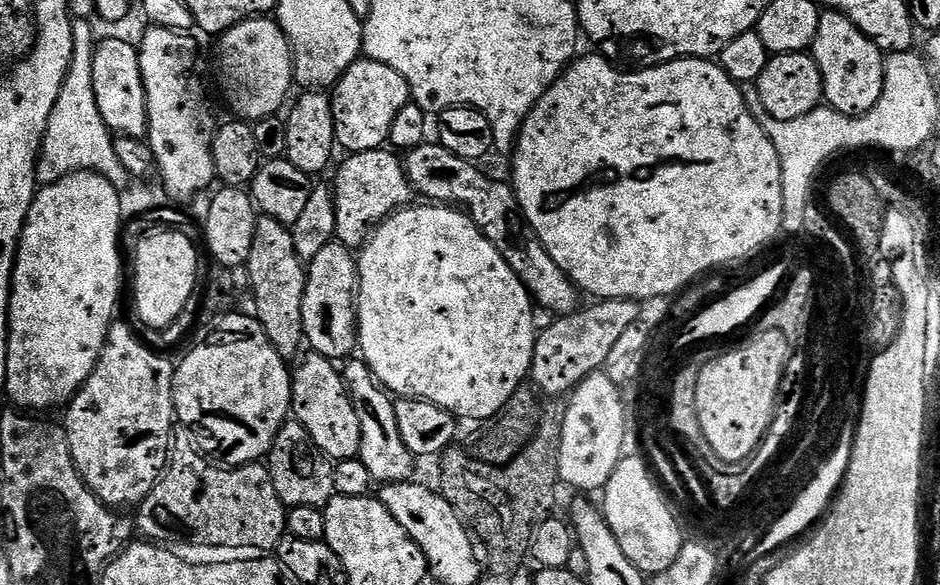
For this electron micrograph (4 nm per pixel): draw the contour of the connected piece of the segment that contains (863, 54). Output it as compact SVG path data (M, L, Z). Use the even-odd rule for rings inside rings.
M825 11L820 18L814 59L824 79L827 107L844 116L864 116L876 105L884 89L885 53L865 32L858 30L841 12Z

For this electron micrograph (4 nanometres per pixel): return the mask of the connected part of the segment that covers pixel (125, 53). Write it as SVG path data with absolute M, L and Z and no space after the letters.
M104 40L95 45L92 53L94 62L94 94L106 126L113 133L130 138L143 139L148 131L148 103L142 82L140 53L137 45L124 40Z

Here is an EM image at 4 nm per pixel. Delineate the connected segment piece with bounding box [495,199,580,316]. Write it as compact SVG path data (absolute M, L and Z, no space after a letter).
M517 200L512 201L512 208L508 208L508 220L500 220L504 224L504 240L495 247L506 258L511 269L519 276L519 280L527 286L535 303L552 312L551 315L571 315L579 307L579 291L568 275L549 256L549 252L542 246L541 240L535 232L519 225L520 211Z

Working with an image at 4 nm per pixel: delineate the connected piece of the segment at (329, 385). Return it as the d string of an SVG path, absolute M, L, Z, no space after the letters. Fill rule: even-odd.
M309 351L308 357L292 372L292 402L300 416L298 423L304 428L309 440L333 462L357 459L362 441L362 429L358 422L351 398L333 361L319 353Z

